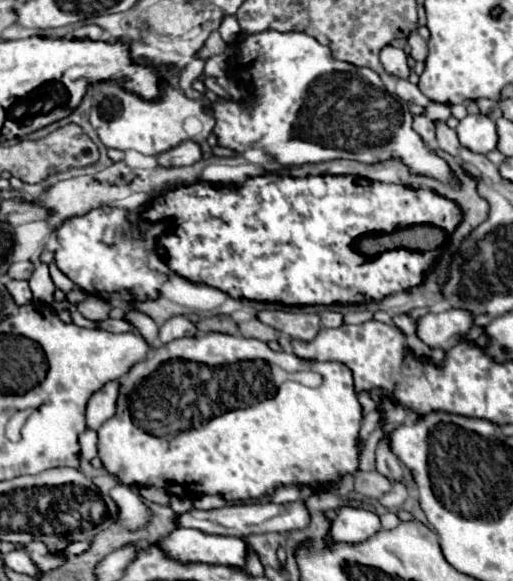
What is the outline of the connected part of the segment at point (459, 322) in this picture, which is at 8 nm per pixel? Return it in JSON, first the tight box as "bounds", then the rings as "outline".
{"bounds":[415,309,473,351],"outline":[[[449,309],[443,313],[427,313],[415,321],[417,337],[431,349],[439,347],[449,351],[471,329],[473,317],[461,309]]]}

